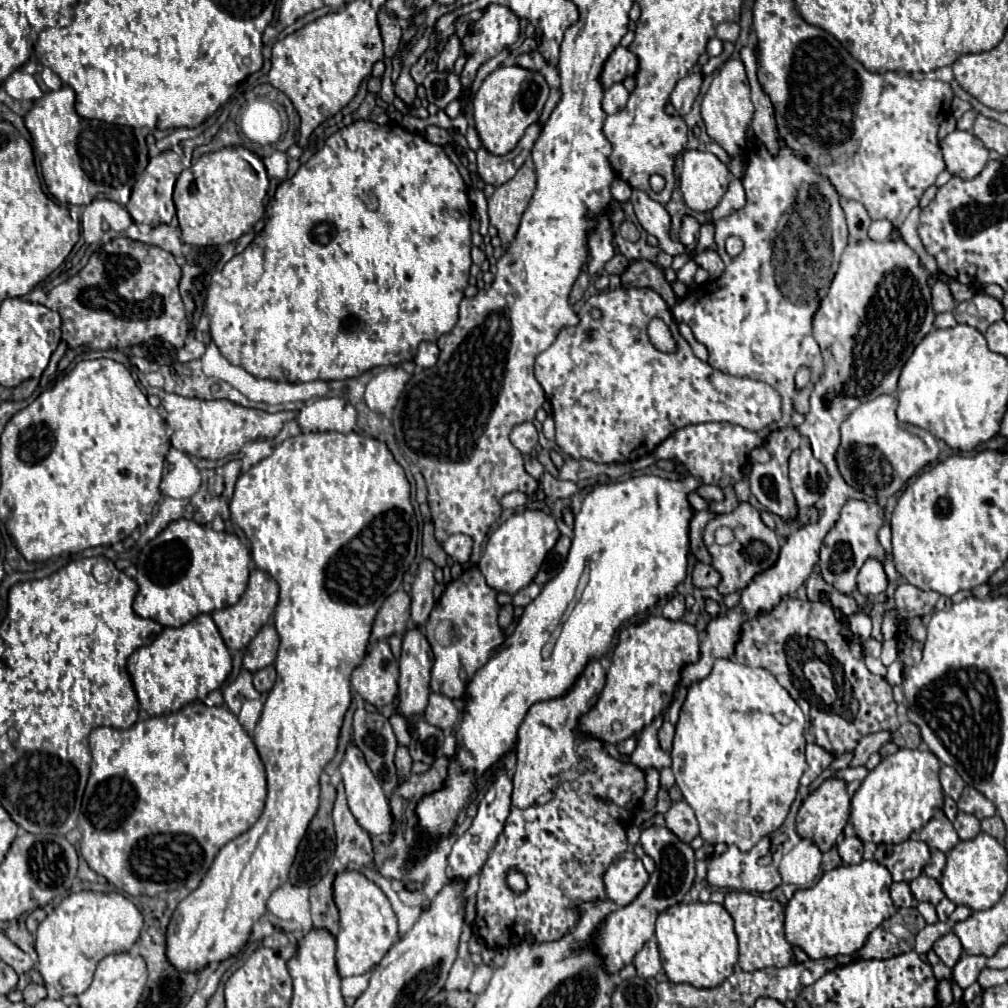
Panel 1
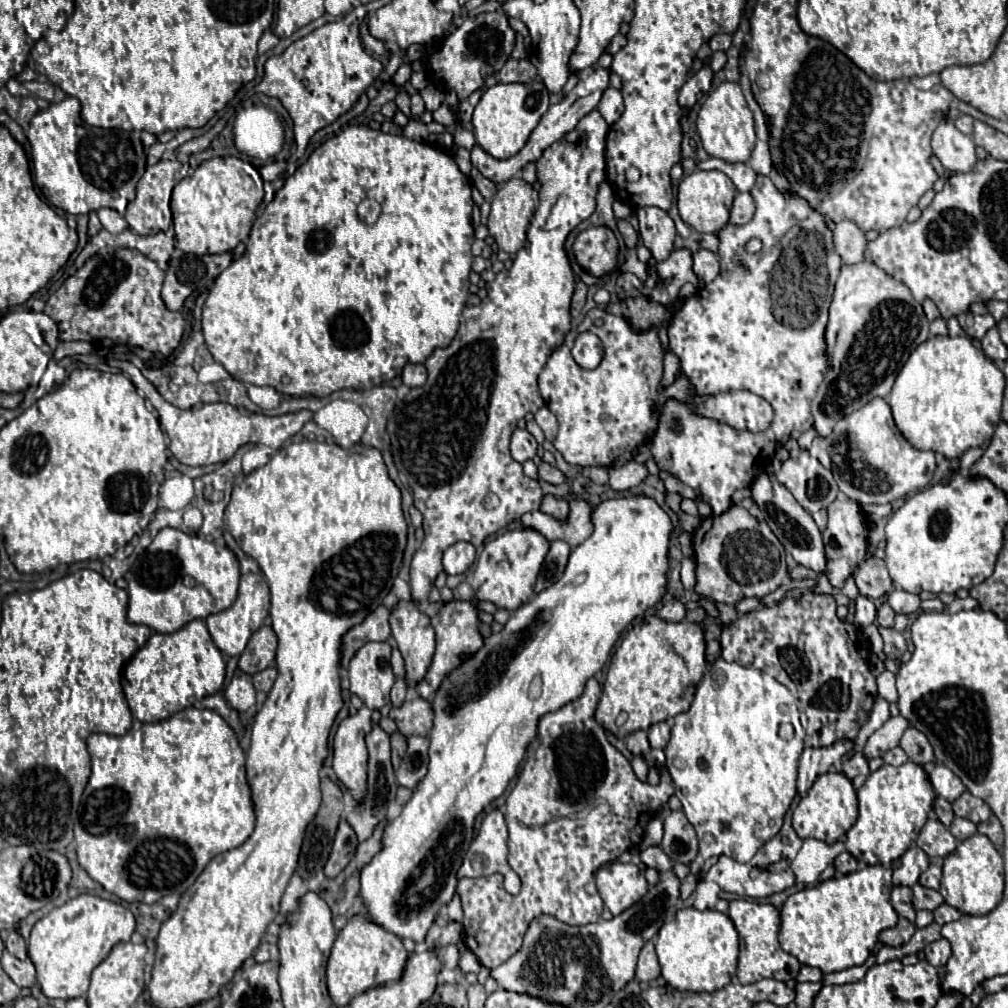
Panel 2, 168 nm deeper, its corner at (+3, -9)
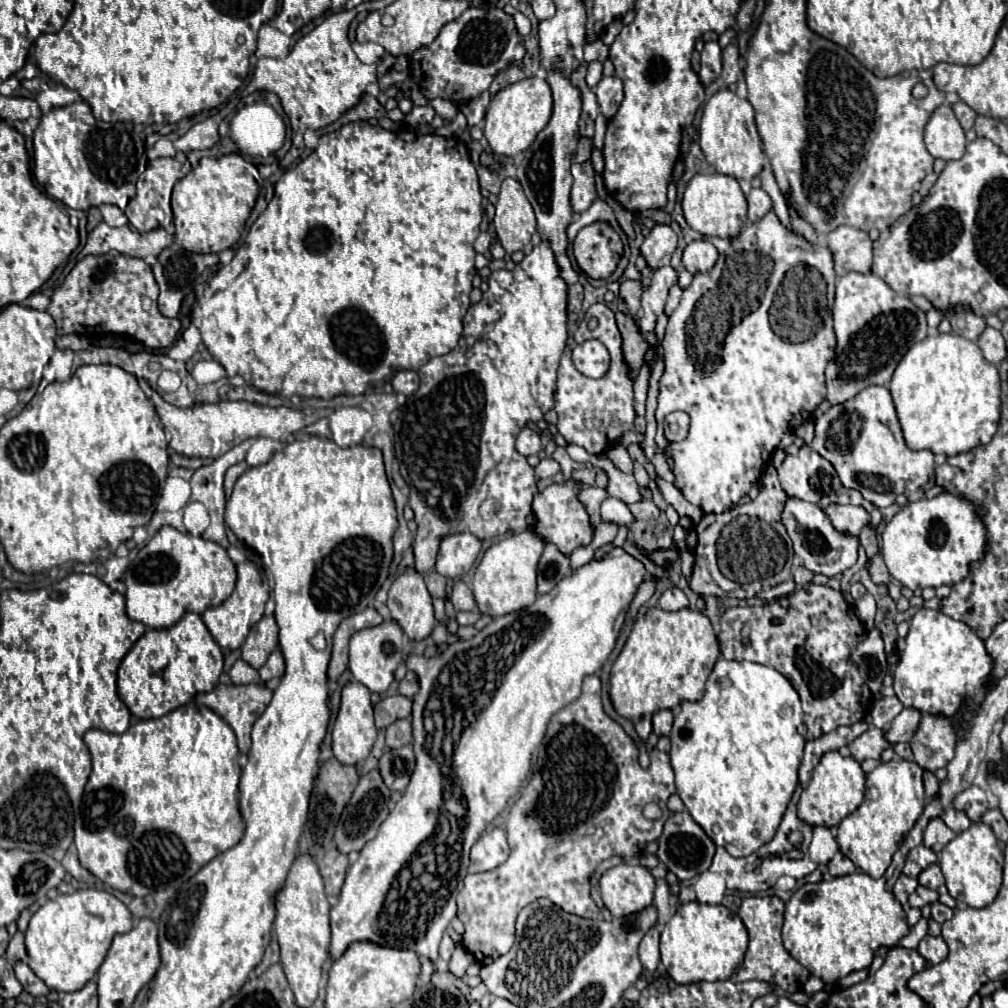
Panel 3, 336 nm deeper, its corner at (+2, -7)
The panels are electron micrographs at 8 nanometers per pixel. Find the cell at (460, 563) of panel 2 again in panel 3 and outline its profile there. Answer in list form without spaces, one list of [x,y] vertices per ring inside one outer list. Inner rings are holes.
[[[472,533],[448,535],[440,543],[434,571],[438,571],[442,577],[458,579],[474,567],[480,549],[482,549],[482,541]]]

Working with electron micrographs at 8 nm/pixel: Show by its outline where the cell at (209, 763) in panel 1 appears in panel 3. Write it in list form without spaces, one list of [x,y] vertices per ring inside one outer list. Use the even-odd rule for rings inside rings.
[[[186,703],[164,717],[138,721],[122,735],[90,729],[84,735],[84,743],[92,755],[92,773],[84,789],[80,819],[74,825],[74,843],[82,867],[112,889],[144,897],[158,889],[180,885],[196,875],[214,855],[242,839],[244,821],[238,809],[240,765],[236,735],[208,707]]]

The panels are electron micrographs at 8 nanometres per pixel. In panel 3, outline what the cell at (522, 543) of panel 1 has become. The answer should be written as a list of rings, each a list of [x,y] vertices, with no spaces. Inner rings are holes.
[[[514,533],[512,537],[492,545],[486,549],[480,565],[476,567],[472,579],[472,593],[480,613],[490,617],[500,617],[510,611],[520,611],[528,607],[536,599],[536,565],[540,561],[544,541],[538,539],[534,533]]]

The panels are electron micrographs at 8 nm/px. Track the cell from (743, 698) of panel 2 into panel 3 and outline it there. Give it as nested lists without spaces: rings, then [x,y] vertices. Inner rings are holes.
[[[720,657],[708,677],[704,697],[700,701],[684,701],[674,715],[670,761],[676,773],[678,795],[692,819],[732,857],[748,857],[774,837],[798,785],[798,767],[806,743],[800,731],[804,714],[796,689],[780,671],[770,665]]]

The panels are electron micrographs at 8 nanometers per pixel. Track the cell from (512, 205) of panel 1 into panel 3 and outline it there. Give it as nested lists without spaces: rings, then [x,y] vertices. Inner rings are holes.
[[[516,179],[502,181],[502,189],[496,201],[494,227],[496,227],[498,241],[502,243],[506,253],[524,249],[524,245],[530,243],[536,231],[536,217],[532,205],[528,203]]]

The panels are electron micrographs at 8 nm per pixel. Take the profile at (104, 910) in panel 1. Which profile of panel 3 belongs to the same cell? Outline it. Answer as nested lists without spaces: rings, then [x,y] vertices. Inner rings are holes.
[[[80,889],[48,899],[30,919],[26,929],[26,951],[30,969],[54,991],[82,989],[102,965],[112,937],[132,929],[128,907],[108,891]]]

